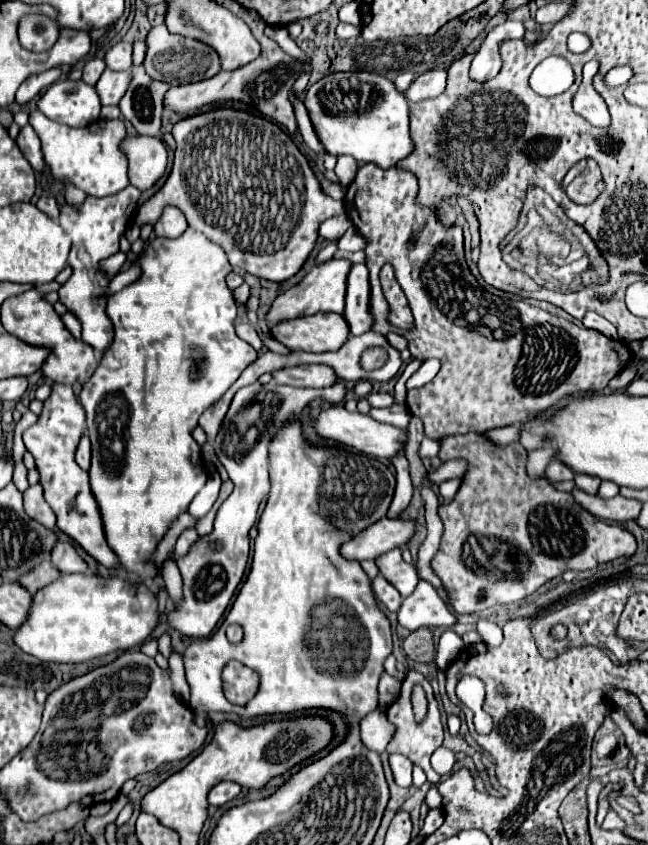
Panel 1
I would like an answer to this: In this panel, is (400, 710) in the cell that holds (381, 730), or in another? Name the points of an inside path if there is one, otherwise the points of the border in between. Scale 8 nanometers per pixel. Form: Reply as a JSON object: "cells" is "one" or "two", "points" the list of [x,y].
{"cells":"two","points":[[386,710],[389,723],[394,725],[394,733],[387,745],[386,752]]}

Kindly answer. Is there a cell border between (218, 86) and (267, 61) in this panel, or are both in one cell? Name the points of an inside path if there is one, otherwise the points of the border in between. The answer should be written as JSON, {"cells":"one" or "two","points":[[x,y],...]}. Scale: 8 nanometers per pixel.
{"cells":"one","points":[[217,94]]}

